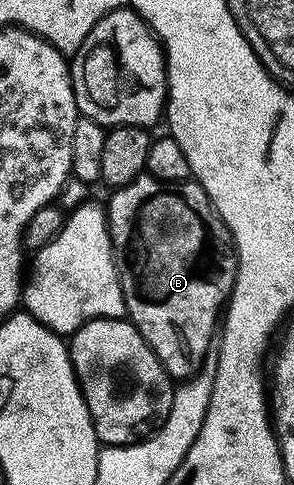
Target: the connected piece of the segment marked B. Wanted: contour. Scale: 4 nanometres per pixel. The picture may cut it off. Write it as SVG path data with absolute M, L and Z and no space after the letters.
M146 172L131 180L131 184L116 187L110 194L113 195L107 201L109 235L113 241L113 259L117 261L128 321L141 333L143 340L147 340L170 379L192 378L205 360L223 307L233 292L233 281L237 278L233 235L213 209L213 201L205 189L195 180L160 182Z

